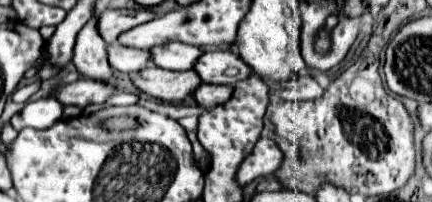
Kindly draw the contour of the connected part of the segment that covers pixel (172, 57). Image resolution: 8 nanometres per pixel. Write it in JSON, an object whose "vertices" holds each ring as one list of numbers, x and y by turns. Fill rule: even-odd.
{"vertices":[[165,43,159,47,151,47,151,63,161,69,169,71,187,71,193,69,195,61,199,59,201,51,193,45,185,43]]}

